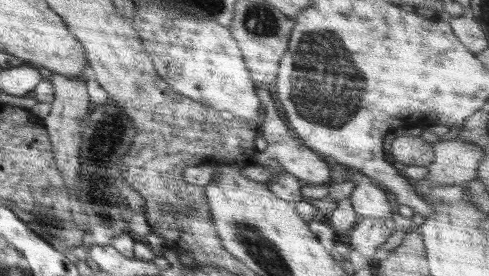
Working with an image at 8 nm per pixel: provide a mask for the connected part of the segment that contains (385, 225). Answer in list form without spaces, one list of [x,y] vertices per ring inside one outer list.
[[[360,219],[350,234],[350,249],[372,258],[379,246],[397,229],[393,219]]]

